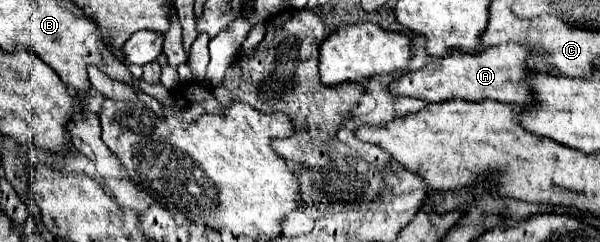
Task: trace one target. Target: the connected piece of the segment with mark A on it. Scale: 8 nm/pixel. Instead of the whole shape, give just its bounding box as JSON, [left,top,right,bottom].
[388,42,530,104]

